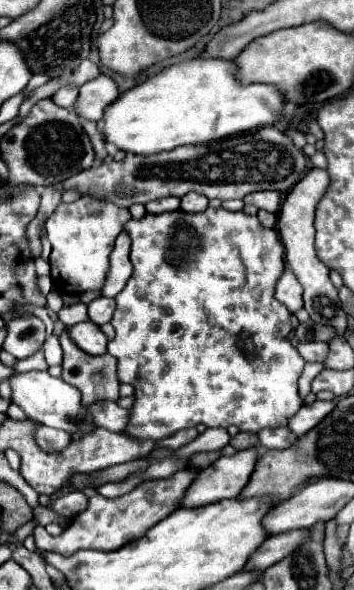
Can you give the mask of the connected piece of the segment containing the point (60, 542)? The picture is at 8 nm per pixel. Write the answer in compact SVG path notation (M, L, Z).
M182 469L170 479L146 481L144 485L138 485L134 491L116 499L94 495L90 497L90 507L84 513L76 515L70 525L62 531L62 535L51 536L42 526L42 537L37 539L37 543L35 540L36 548L50 548L50 551L56 551L60 555L72 555L80 549L120 549L126 543L140 539L152 525L156 525L160 519L168 517L174 509L178 509L178 503L184 497L184 491L190 481L194 481L194 477L194 471Z

